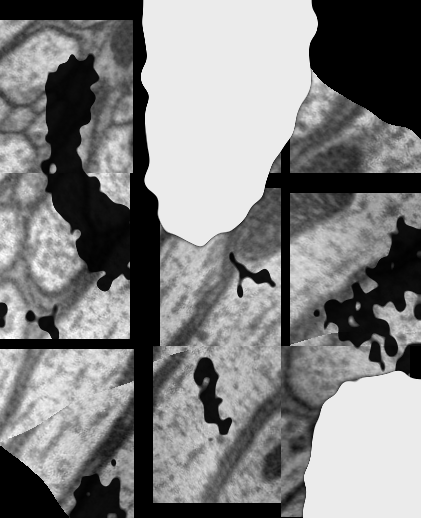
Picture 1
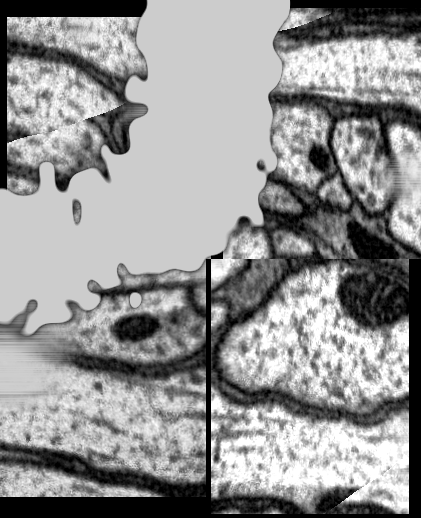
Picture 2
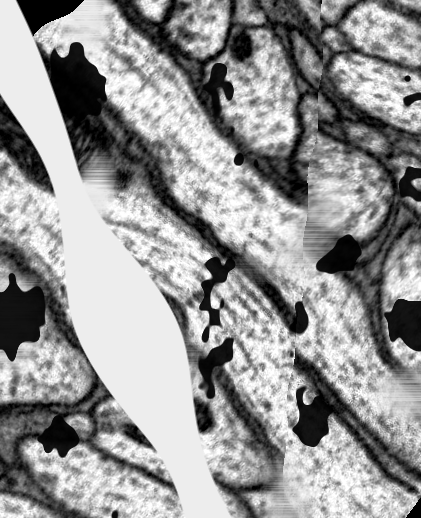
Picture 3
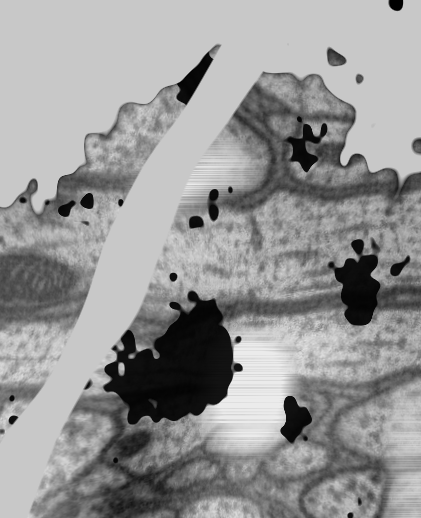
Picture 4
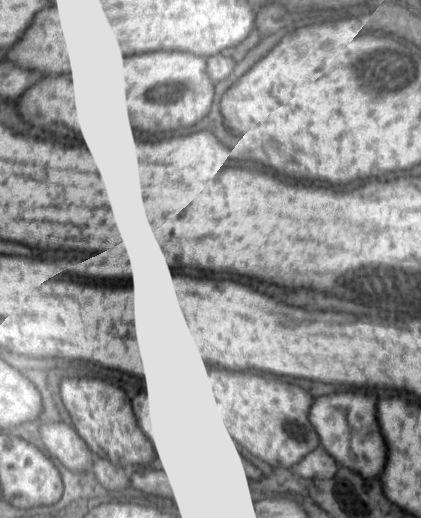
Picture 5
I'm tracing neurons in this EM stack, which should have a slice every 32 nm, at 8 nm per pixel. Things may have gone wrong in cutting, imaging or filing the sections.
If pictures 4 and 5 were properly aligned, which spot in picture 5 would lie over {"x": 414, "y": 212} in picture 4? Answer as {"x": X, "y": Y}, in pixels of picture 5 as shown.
{"x": 21, "y": 166}

